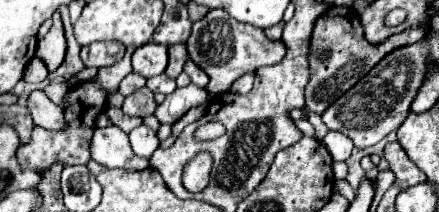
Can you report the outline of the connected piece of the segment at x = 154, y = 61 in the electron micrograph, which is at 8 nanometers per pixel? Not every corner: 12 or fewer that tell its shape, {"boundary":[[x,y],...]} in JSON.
{"boundary":[[144,44],[132,54],[132,68],[144,78],[164,72],[164,44]]}

